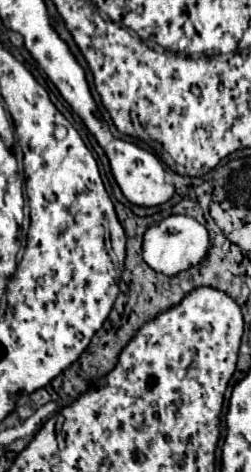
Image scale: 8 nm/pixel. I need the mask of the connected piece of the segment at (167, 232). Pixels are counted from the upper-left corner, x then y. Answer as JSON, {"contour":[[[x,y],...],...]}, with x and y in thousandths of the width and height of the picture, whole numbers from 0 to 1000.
{"contour":[[[685,456],[669,464],[653,464],[629,477],[606,477],[582,498],[574,498],[574,519],[566,519],[566,540],[574,553],[629,578],[653,583],[709,583],[773,561],[789,561],[789,553],[813,553],[837,536],[837,498],[829,485],[789,472],[781,464],[749,460],[749,456]]]}

